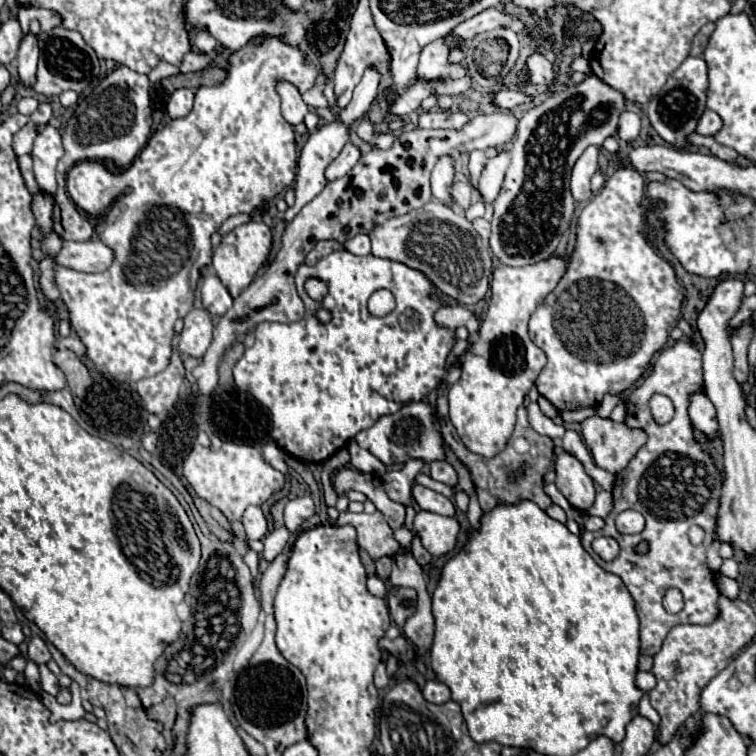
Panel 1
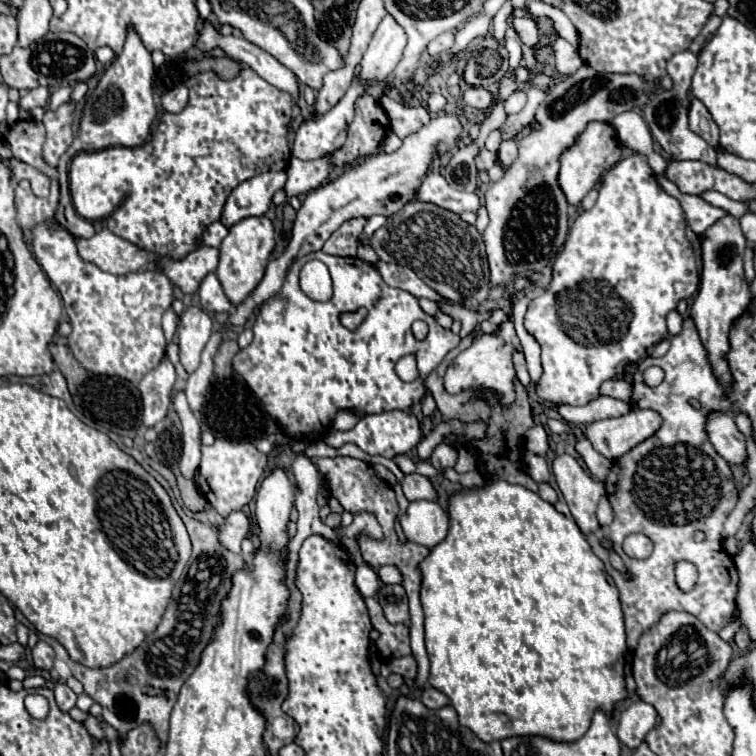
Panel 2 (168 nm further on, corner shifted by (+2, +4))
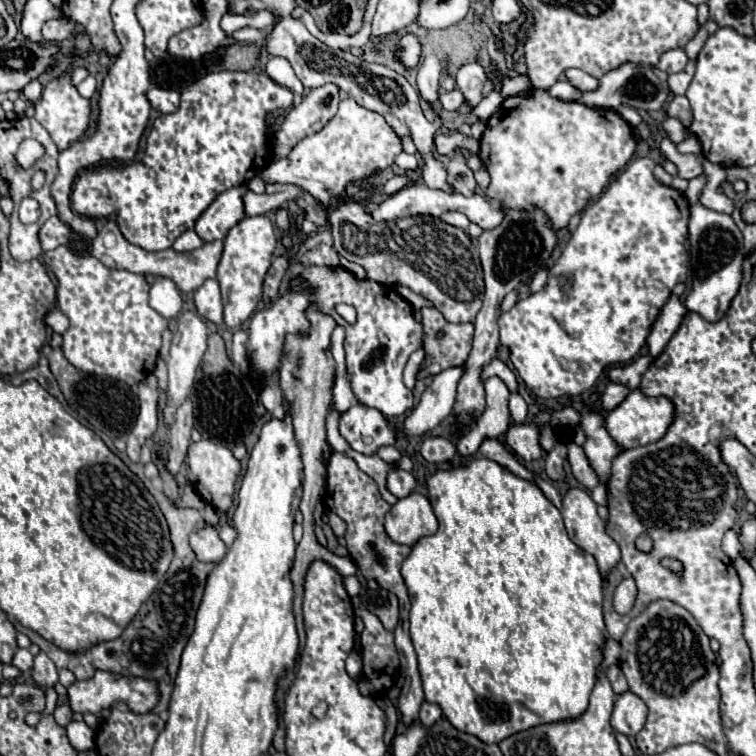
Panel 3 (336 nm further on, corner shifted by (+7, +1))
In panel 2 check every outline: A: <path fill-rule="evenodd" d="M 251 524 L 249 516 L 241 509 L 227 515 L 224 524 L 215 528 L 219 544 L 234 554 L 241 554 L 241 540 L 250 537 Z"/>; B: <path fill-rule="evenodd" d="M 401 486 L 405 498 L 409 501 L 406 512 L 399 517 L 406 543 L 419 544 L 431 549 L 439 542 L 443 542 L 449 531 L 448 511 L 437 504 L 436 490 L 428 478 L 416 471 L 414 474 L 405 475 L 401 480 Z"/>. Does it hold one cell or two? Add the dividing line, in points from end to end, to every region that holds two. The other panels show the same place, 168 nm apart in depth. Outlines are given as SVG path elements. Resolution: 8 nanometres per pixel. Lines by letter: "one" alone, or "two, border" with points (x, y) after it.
A: one
B: two, border (436, 501), (431, 499), (415, 499), (409, 502)

